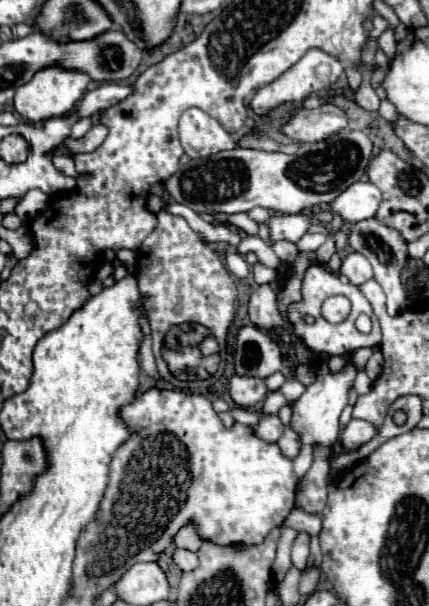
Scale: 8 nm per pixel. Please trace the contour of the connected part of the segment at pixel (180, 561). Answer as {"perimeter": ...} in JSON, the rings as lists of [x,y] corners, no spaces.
{"perimeter":[[[177,549],[177,551],[175,551],[173,561],[175,561],[177,567],[183,569],[183,571],[193,571],[193,569],[197,569],[197,565],[199,565],[199,557],[197,557],[197,553],[183,551],[183,549]]]}

